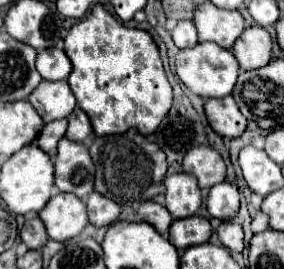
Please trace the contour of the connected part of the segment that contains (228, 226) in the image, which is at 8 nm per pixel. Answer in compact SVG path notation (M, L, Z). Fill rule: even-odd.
M222 222L216 232L218 232L220 242L222 242L228 250L232 250L232 252L242 252L242 248L244 248L244 232L242 232L242 226L240 226L240 224Z

